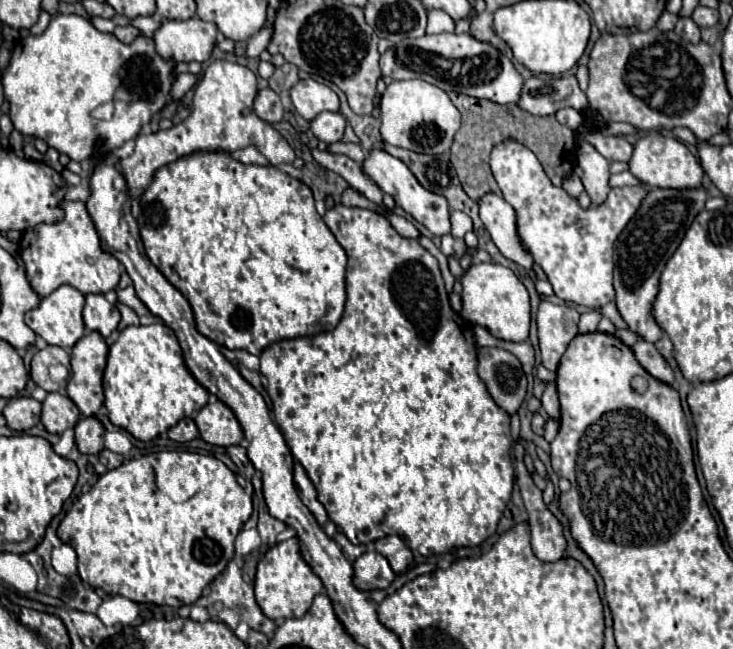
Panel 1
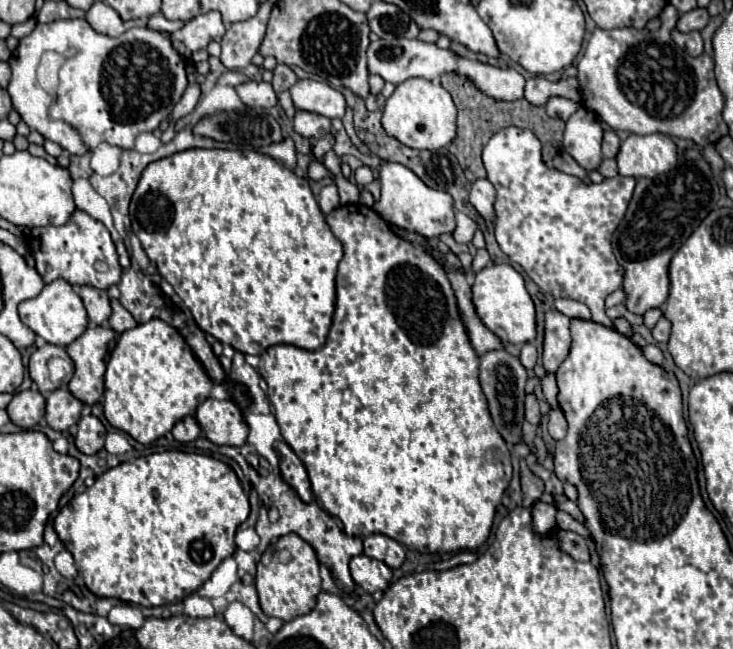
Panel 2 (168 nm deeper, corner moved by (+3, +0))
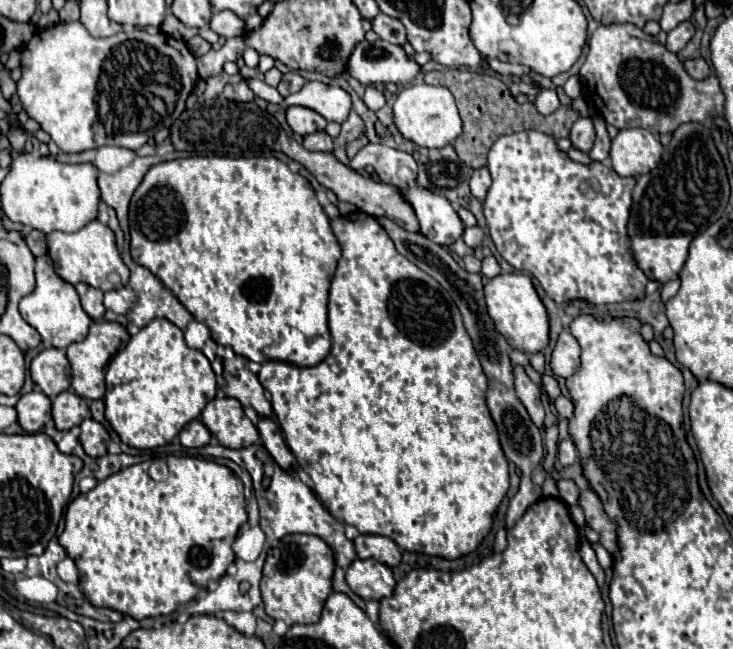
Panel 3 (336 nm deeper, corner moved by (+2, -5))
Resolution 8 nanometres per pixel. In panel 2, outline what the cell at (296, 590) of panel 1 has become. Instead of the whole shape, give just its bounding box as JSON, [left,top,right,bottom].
[256,533,320,621]

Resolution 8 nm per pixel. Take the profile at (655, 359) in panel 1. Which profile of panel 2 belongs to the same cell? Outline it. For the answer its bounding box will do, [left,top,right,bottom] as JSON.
[642,345,664,365]

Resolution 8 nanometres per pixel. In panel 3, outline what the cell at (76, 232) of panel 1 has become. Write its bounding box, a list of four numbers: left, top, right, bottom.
[47,220,129,292]

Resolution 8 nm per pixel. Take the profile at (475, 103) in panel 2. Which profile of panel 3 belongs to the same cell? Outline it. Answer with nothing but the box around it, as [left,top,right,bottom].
[423,68,579,168]

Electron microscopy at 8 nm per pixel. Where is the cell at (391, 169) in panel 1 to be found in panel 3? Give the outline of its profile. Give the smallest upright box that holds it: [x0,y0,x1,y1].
[405,186,463,246]

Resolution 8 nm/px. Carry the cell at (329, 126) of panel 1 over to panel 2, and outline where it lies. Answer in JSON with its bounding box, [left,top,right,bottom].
[294,111,332,139]

